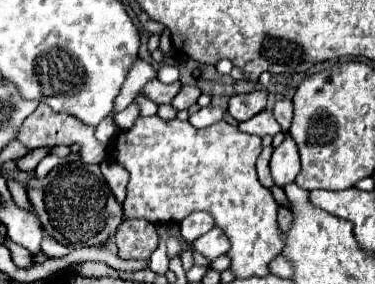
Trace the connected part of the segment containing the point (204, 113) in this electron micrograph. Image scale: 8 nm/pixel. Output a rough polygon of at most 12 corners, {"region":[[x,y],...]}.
{"region":[[207,106],[189,116],[195,128],[223,120],[223,108]]}

